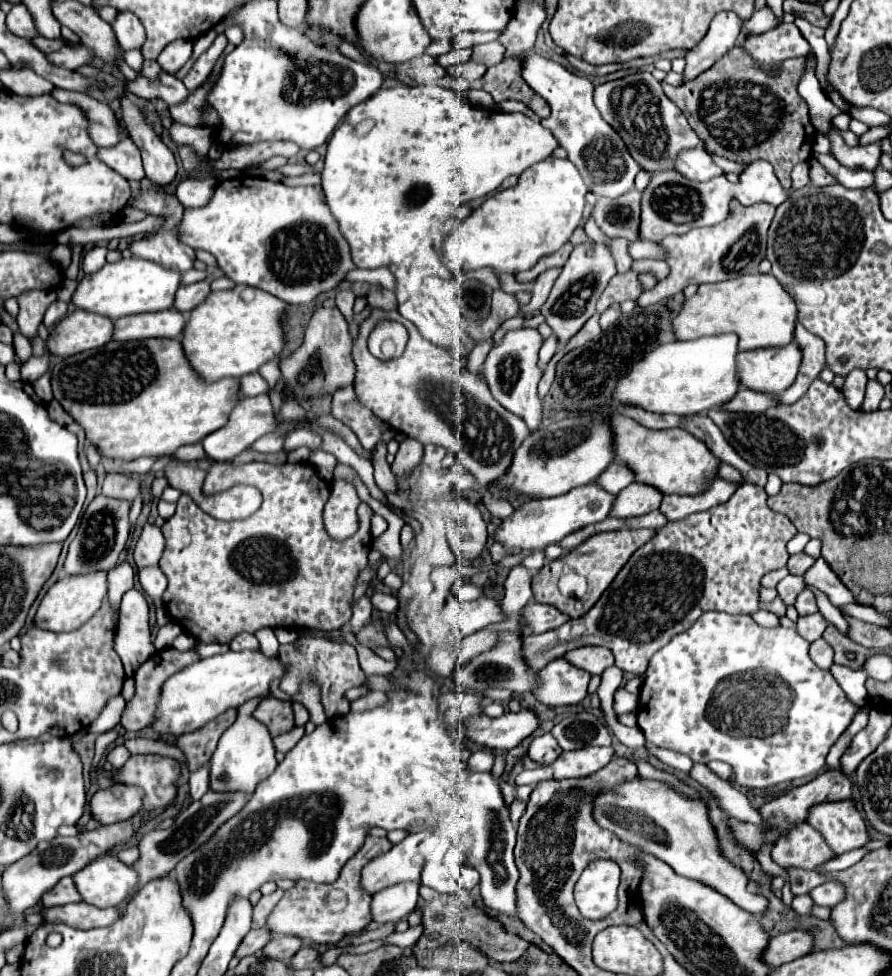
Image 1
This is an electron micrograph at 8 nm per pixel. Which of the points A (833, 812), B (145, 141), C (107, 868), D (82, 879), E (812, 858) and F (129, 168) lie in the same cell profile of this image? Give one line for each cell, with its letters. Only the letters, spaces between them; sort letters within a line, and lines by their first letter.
A
B
C D
E
F

